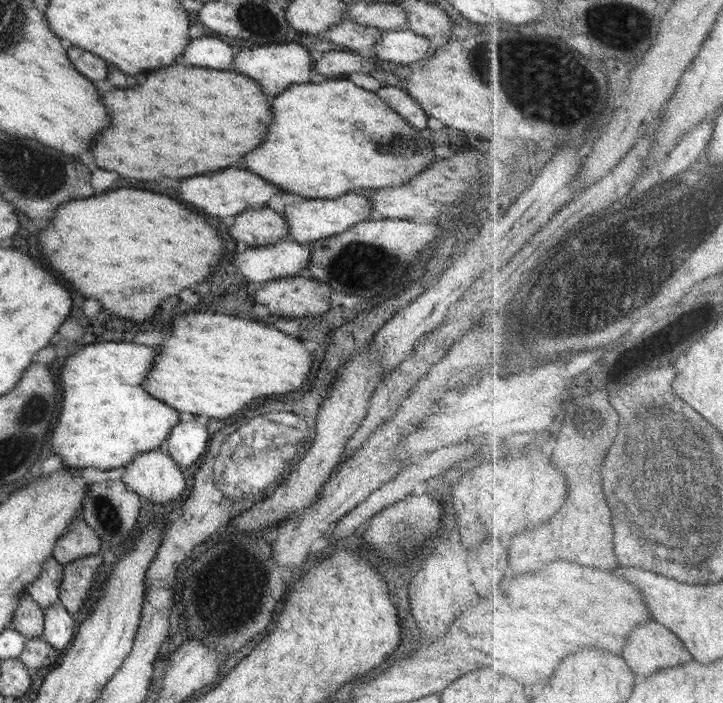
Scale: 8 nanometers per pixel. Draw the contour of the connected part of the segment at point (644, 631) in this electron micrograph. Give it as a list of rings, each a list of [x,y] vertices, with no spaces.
[[[655,620],[633,631],[624,656],[630,660],[640,680],[662,668],[684,665],[695,659],[678,634]]]

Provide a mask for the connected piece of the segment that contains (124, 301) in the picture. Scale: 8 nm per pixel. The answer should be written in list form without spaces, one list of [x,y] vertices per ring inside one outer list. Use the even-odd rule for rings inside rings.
[[[118,188],[62,204],[38,240],[48,266],[58,272],[76,272],[60,274],[76,292],[98,300],[104,310],[138,322],[148,320],[162,298],[204,280],[224,252],[218,232],[202,216],[170,196],[136,188]],[[58,260],[68,266],[58,268]],[[142,292],[146,300],[136,300]]]

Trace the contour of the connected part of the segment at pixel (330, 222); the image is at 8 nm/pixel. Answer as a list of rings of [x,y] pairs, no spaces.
[[[350,192],[333,199],[307,199],[288,204],[284,208],[283,216],[288,224],[289,240],[306,245],[321,238],[340,234],[356,223],[376,218],[374,210],[369,206],[371,203],[364,196]]]

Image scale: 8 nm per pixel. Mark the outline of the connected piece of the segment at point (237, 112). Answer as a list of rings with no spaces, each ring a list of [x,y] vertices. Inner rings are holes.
[[[182,64],[148,74],[144,86],[130,90],[112,88],[102,94],[102,104],[110,114],[110,126],[98,134],[92,146],[94,162],[98,168],[136,180],[158,180],[160,176],[178,180],[236,166],[246,152],[254,150],[262,142],[272,120],[270,98],[258,90],[258,84],[252,78],[236,72],[202,70]]]

